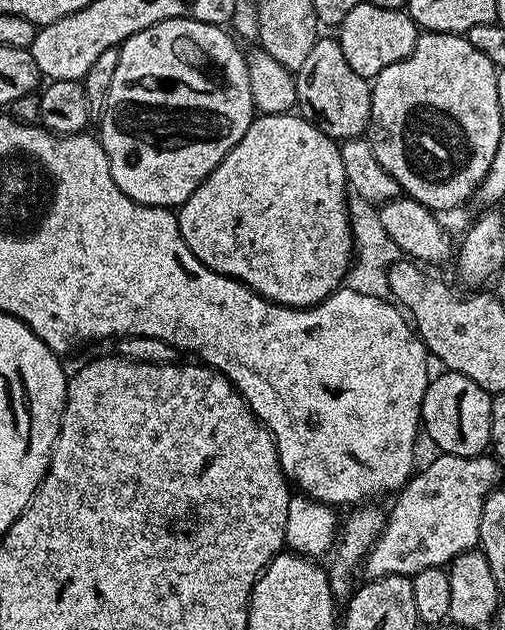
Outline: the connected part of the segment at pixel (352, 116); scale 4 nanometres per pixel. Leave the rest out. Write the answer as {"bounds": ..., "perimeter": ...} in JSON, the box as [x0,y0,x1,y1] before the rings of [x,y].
{"bounds":[294,36,372,139],"perimeter":[[[321,36],[317,39],[314,47],[310,47],[310,55],[306,55],[302,67],[295,70],[294,76],[297,102],[309,109],[307,112],[310,114],[311,120],[328,137],[333,139],[359,137],[369,128],[372,120],[372,86],[369,78],[358,75],[358,71],[354,71],[354,67],[350,67],[350,63],[346,63],[346,55],[342,55],[342,47],[335,36]]]}

